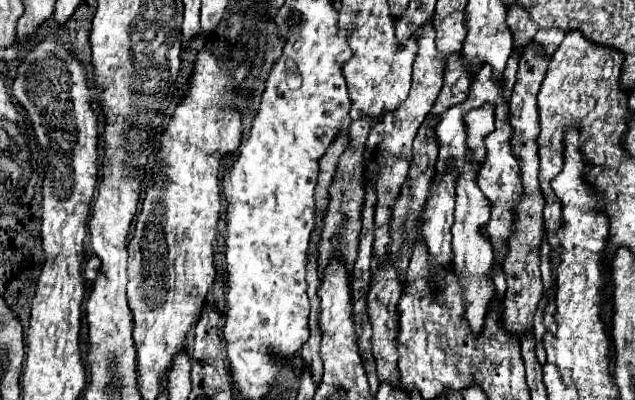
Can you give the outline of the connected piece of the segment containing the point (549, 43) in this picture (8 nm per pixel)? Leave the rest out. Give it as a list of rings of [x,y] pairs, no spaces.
[[[539,29],[535,35],[535,41],[541,43],[541,47],[545,49],[547,55],[551,55],[561,45],[565,35],[567,35],[567,31],[563,31],[563,29]]]

